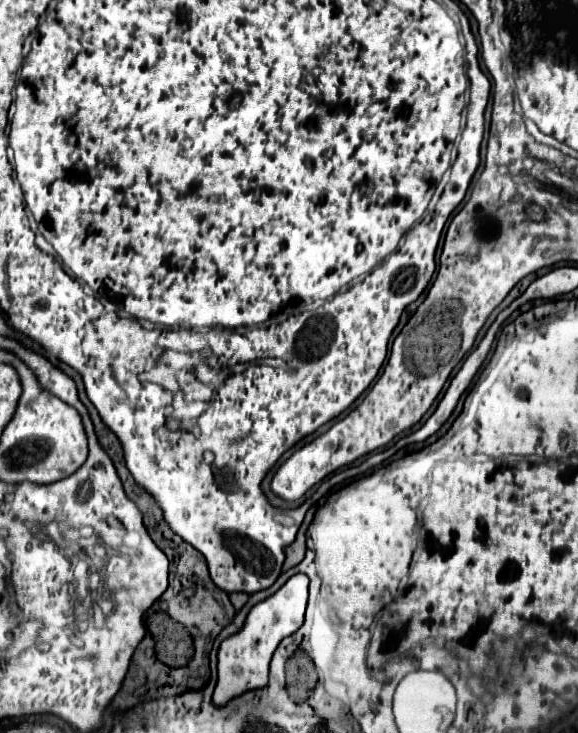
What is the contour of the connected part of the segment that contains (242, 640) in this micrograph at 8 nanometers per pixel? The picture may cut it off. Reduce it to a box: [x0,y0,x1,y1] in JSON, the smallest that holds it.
[213,574,309,706]

